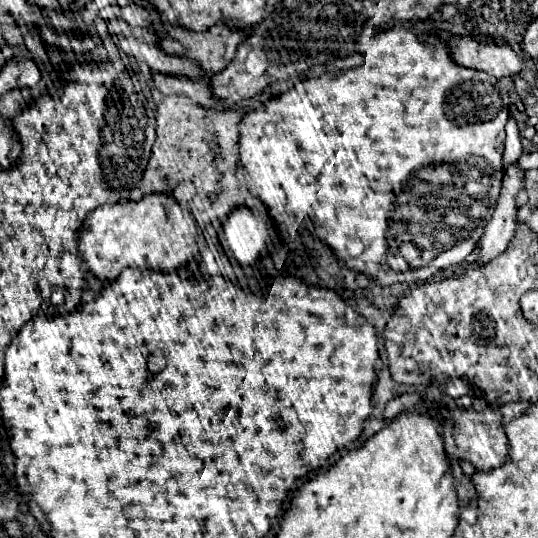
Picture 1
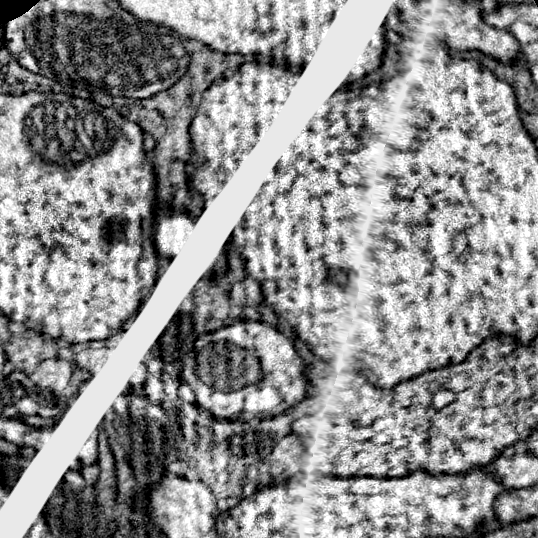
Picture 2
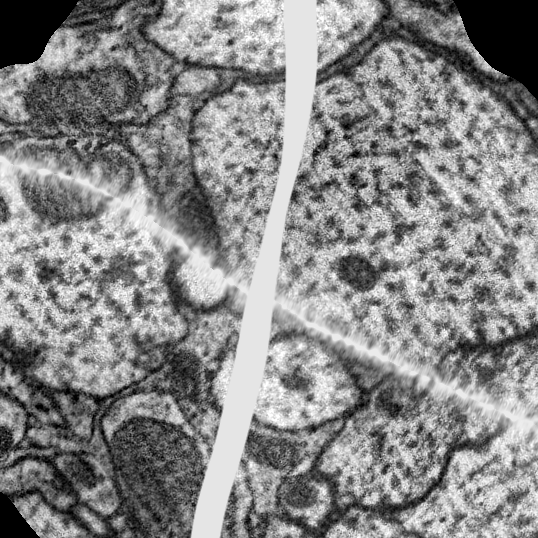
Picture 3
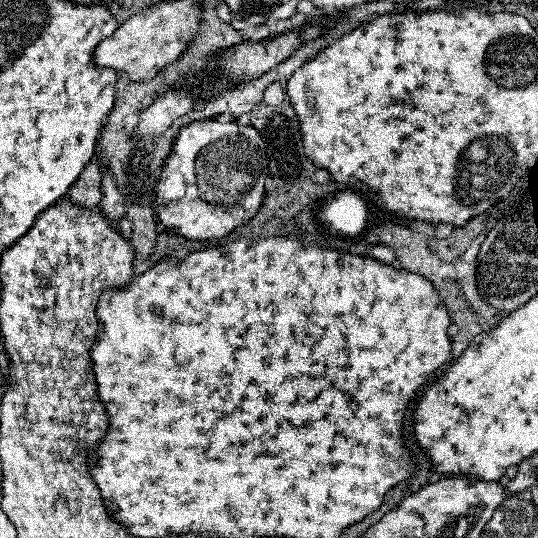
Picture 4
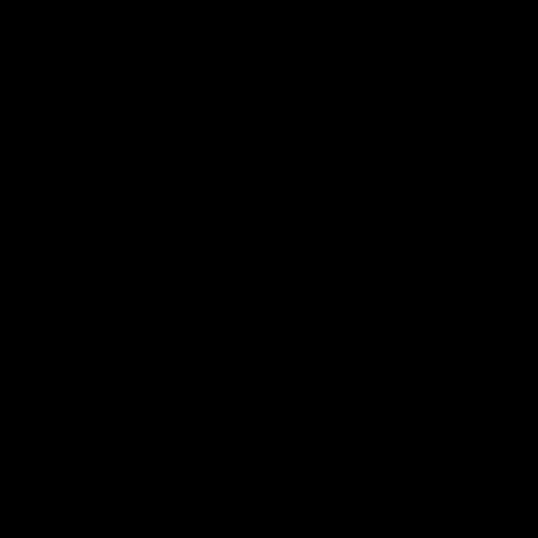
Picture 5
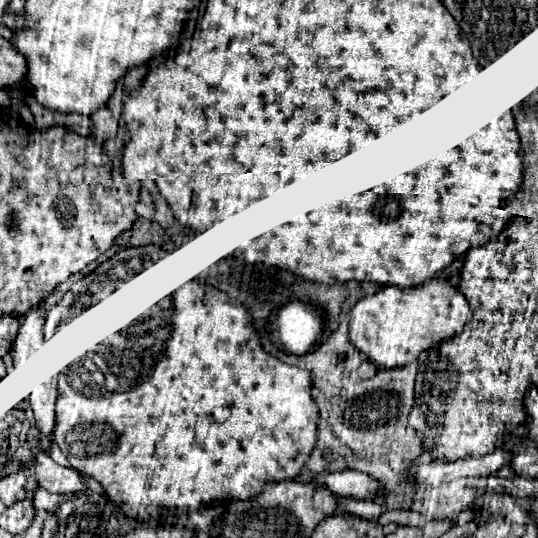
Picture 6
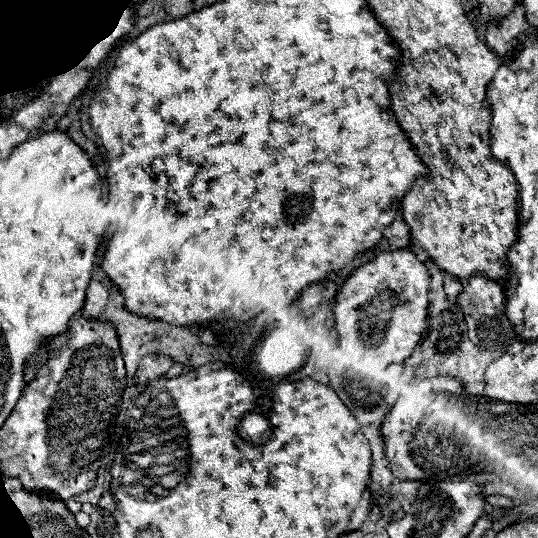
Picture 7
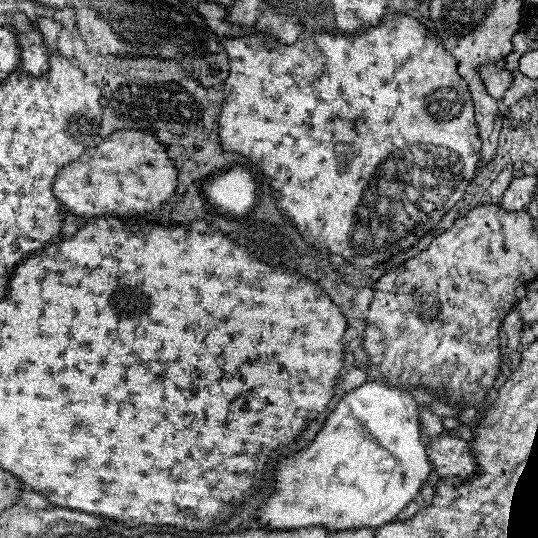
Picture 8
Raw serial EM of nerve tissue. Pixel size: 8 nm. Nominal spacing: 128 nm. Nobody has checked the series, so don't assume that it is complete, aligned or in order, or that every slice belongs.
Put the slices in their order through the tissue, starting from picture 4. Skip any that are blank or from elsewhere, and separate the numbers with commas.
4, 2, 7, 3, 8, 6, 1

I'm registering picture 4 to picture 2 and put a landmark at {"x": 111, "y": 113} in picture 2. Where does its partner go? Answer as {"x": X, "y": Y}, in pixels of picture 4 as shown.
{"x": 469, "y": 223}

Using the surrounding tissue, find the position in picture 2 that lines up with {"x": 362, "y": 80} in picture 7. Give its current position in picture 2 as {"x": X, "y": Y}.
{"x": 489, "y": 327}

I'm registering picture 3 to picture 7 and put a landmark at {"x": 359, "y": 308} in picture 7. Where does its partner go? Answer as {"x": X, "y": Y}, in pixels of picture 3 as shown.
{"x": 281, "y": 359}

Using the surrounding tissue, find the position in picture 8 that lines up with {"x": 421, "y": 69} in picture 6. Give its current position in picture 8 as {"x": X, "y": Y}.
{"x": 20, "y": 400}

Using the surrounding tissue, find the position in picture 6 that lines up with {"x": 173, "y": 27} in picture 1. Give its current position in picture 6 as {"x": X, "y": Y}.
{"x": 396, "y": 532}

